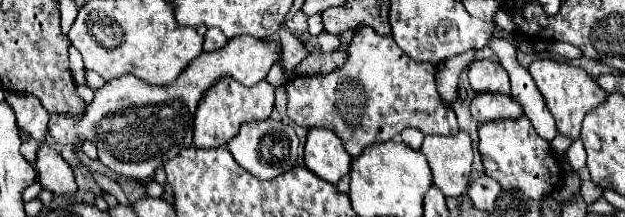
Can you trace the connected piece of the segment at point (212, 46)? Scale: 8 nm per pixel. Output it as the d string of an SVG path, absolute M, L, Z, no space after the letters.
M208 29L204 35L204 51L218 51L226 45L228 37L220 29Z

